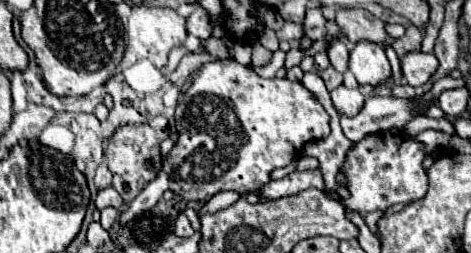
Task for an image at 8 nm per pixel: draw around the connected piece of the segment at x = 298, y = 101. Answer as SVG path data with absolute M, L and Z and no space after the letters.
M234 59L214 61L198 69L190 89L182 95L176 107L176 129L178 143L166 155L164 169L158 177L140 191L140 195L122 211L120 225L126 227L130 221L152 209L164 191L174 191L188 201L208 201L220 191L238 191L240 195L252 193L262 187L274 169L288 167L296 155L302 153L310 141L326 139L330 135L330 117L322 103L310 93L300 81L290 79L264 79L252 69L238 65Z

